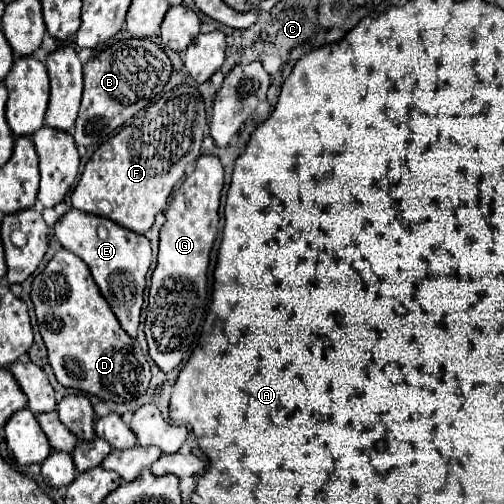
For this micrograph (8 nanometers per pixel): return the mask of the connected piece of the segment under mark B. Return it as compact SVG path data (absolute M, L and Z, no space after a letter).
M121 40L83 64L85 90L73 128L77 146L99 146L107 142L139 110L153 106L171 76L171 62L161 46L151 40Z

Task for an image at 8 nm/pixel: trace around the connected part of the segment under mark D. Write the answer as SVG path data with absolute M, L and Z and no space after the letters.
M61 248L45 270L33 278L31 302L59 384L111 402L129 402L145 394L151 380L147 356L135 350L133 338L117 324L115 314L79 256Z

